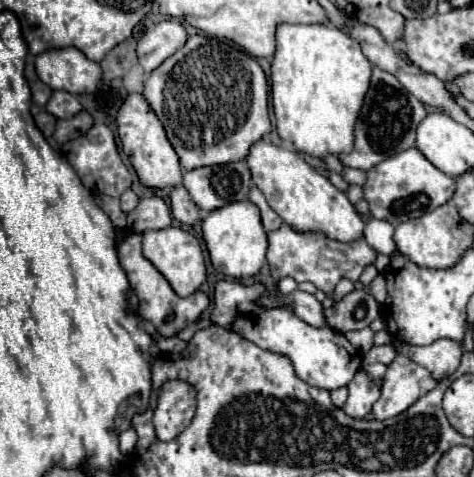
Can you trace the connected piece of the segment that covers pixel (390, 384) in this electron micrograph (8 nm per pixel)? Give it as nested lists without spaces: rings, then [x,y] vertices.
[[[398,354],[386,370],[382,396],[374,404],[372,414],[376,420],[398,416],[432,388],[436,388],[436,380],[430,376],[430,372],[412,362],[408,356]]]

